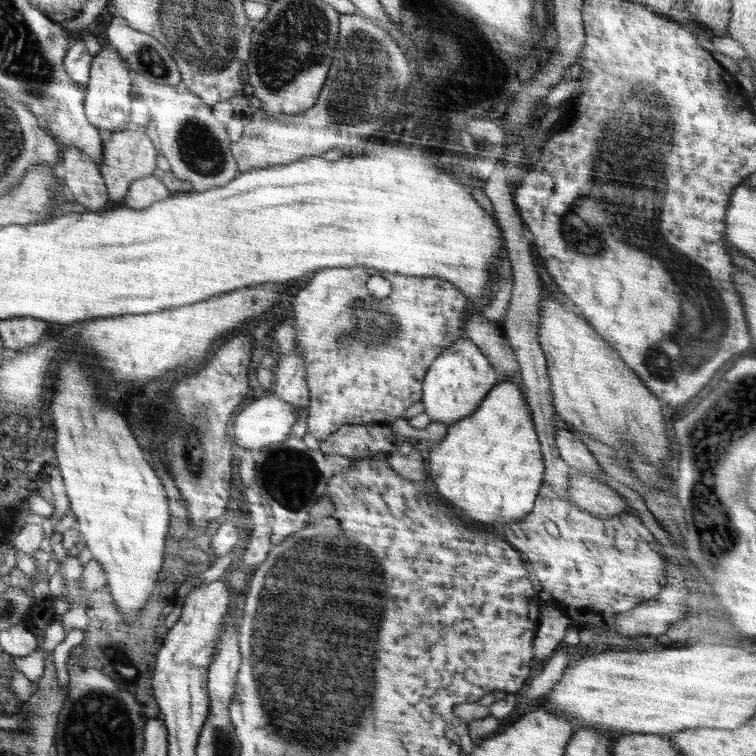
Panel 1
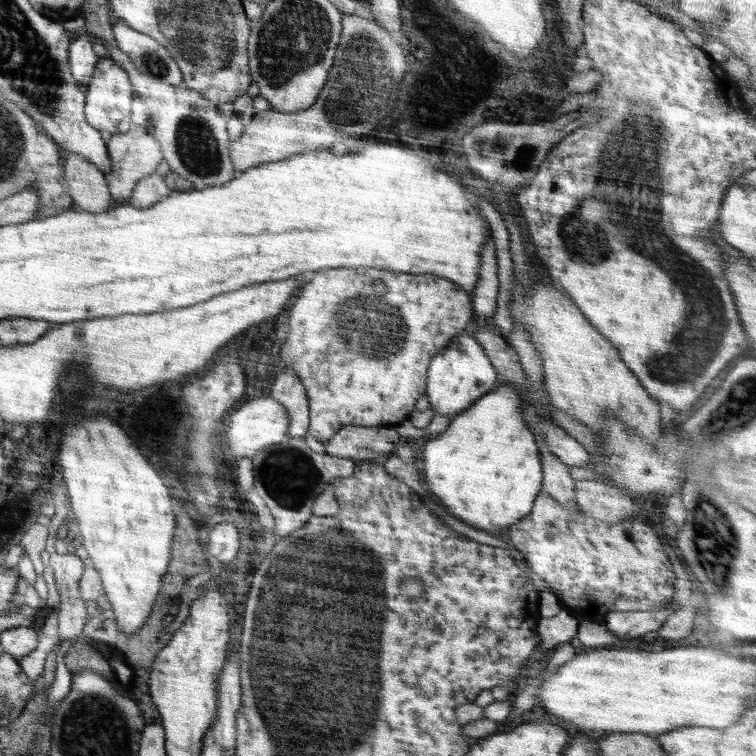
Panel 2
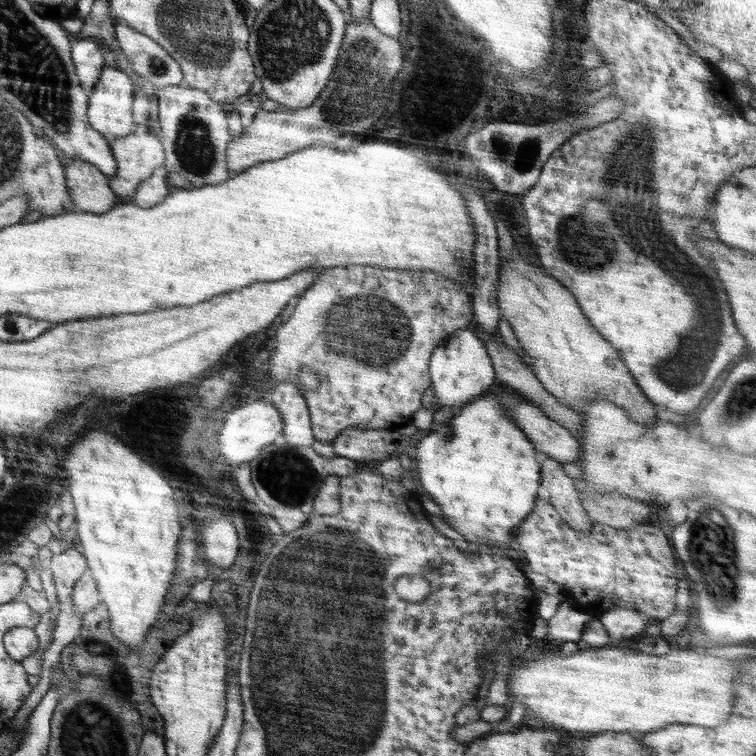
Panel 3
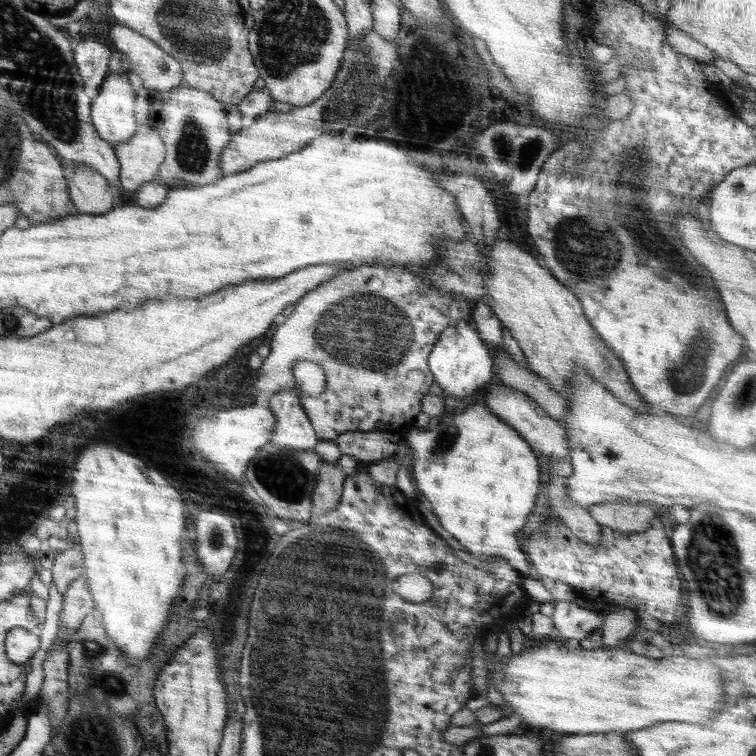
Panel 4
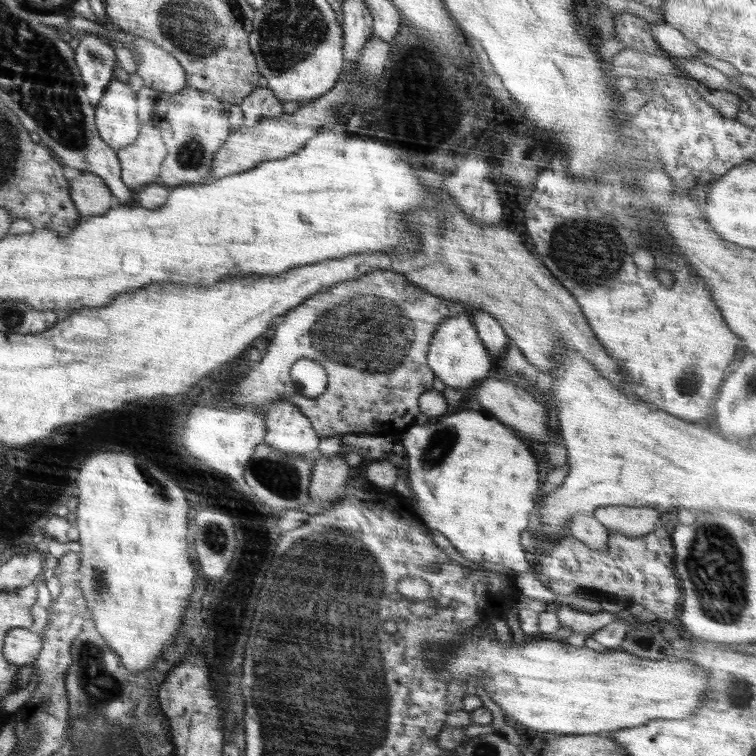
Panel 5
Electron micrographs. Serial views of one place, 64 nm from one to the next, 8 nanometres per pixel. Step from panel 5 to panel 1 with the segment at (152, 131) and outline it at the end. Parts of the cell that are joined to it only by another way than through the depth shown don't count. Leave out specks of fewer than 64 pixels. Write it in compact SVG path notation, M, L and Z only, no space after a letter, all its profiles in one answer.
M126 128L124 131L112 133L110 140L104 142L101 163L98 164L107 185L109 200L122 200L127 195L131 182L152 175L157 169L156 156L158 156L158 151L143 130L133 132Z

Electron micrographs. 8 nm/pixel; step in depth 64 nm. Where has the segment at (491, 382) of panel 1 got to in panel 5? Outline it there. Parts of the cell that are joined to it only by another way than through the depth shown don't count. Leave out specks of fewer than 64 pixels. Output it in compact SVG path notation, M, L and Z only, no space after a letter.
M471 312L451 316L437 326L426 360L435 377L440 378L440 382L446 387L461 390L466 394L475 382L480 382L493 373L490 352L478 336Z

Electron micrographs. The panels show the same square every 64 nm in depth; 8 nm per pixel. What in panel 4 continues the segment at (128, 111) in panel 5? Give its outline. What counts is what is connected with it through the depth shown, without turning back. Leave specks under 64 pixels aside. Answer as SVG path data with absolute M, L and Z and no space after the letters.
M110 73L91 100L90 118L94 129L113 148L128 142L138 132L134 117L135 91L127 73Z

